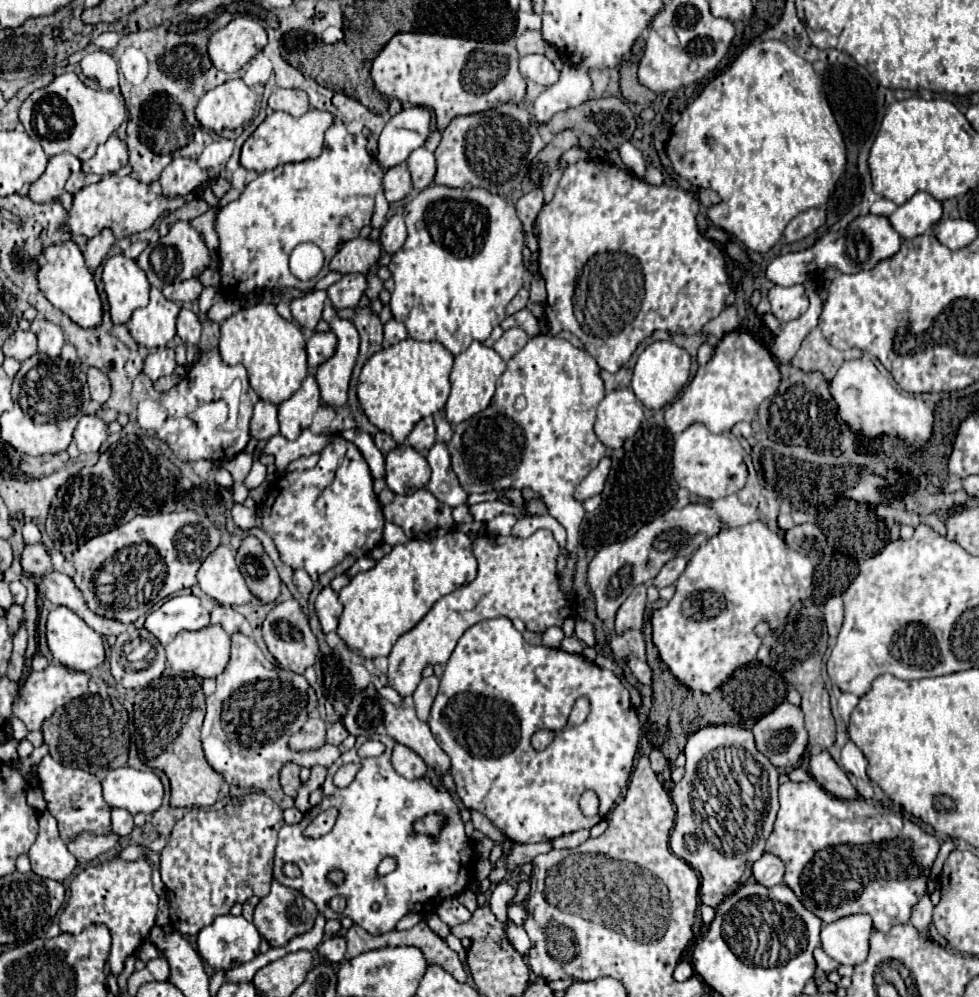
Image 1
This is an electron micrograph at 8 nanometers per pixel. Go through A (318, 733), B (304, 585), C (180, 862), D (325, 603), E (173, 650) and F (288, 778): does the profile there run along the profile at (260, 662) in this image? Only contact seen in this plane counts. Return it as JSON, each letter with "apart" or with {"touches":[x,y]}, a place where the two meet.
{"A":{"touches":[297,731]},"B":"apart","C":{"touches":[270,798]},"D":"apart","E":{"touches":[228,657]},"F":{"touches":[279,780]}}

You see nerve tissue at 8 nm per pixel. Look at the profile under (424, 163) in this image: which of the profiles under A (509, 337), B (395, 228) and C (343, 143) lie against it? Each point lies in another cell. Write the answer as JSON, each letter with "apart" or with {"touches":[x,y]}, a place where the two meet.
{"A":"apart","B":"apart","C":"apart"}

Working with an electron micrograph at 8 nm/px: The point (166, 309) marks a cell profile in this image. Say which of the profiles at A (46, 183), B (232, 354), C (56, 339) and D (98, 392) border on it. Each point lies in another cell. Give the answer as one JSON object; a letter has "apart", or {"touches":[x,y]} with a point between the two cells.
{"A":"apart","B":"apart","C":"apart","D":"apart"}

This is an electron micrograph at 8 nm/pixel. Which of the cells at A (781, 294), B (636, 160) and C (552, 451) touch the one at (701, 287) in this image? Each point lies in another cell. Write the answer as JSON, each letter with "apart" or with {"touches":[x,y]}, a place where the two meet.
{"A":"apart","B":{"touches":[634,175]},"C":{"touches":[592,355]}}

